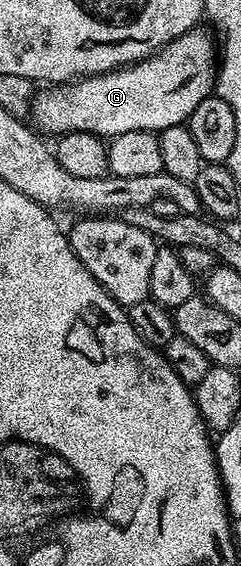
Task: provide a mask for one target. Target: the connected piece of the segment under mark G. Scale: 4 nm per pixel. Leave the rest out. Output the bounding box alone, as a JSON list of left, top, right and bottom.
[30,27,220,139]

